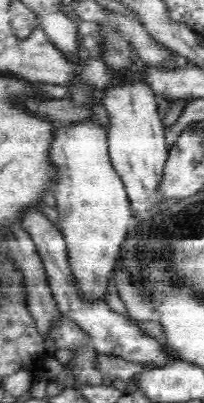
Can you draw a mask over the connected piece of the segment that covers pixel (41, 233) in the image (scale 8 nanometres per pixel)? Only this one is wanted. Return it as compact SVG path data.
M30 210L24 220L22 226L26 228L26 232L32 236L32 240L36 242L37 252L42 256L44 270L46 271L46 279L50 285L54 300L57 302L60 313L64 317L74 321L80 329L87 332L91 336L91 341L99 353L113 354L115 357L123 358L136 364L155 364L162 367L166 364L172 364L175 358L172 355L166 355L164 344L142 331L138 324L132 322L126 316L114 312L114 310L106 302L88 302L82 300L82 296L78 294L78 288L75 288L74 277L70 274L70 261L67 258L67 245L60 232L60 228L54 226L40 210Z

